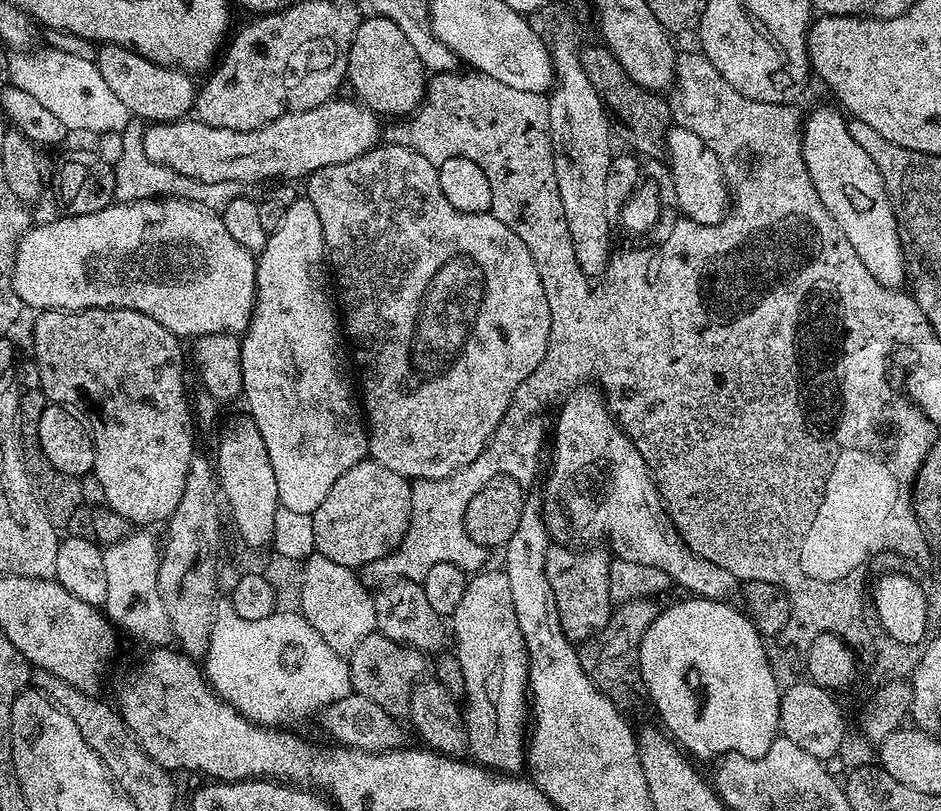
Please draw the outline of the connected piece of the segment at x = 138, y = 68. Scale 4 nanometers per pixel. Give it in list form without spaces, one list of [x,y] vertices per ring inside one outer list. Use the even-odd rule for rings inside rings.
[[[100,44],[98,50],[100,53],[95,54],[94,61],[98,70],[101,71],[103,80],[137,121],[171,124],[174,120],[185,119],[193,111],[198,84],[197,81],[192,81],[195,79],[189,73],[184,72],[181,68],[167,68],[150,62],[146,58],[142,58],[142,54],[129,48],[123,48],[121,44]]]

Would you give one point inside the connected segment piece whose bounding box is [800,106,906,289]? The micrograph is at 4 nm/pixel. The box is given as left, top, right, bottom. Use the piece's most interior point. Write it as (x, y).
(851, 187)

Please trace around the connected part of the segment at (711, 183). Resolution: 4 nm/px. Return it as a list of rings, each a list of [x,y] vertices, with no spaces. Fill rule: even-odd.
[[[669,127],[666,163],[674,178],[677,209],[696,224],[721,224],[729,211],[730,191],[718,158],[702,138],[689,128]]]

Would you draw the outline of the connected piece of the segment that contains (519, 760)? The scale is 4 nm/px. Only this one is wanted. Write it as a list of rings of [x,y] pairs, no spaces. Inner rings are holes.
[[[502,570],[488,571],[478,571],[469,579],[466,594],[450,617],[450,636],[456,639],[454,651],[464,679],[462,721],[467,751],[479,767],[496,774],[516,774],[526,764],[528,655],[518,630],[518,614],[514,614],[510,582]]]

